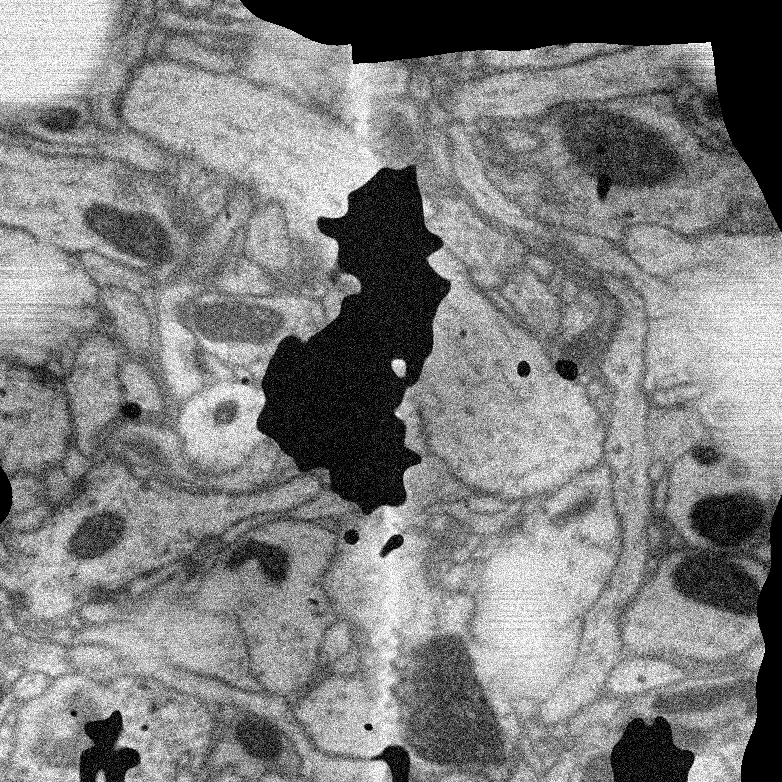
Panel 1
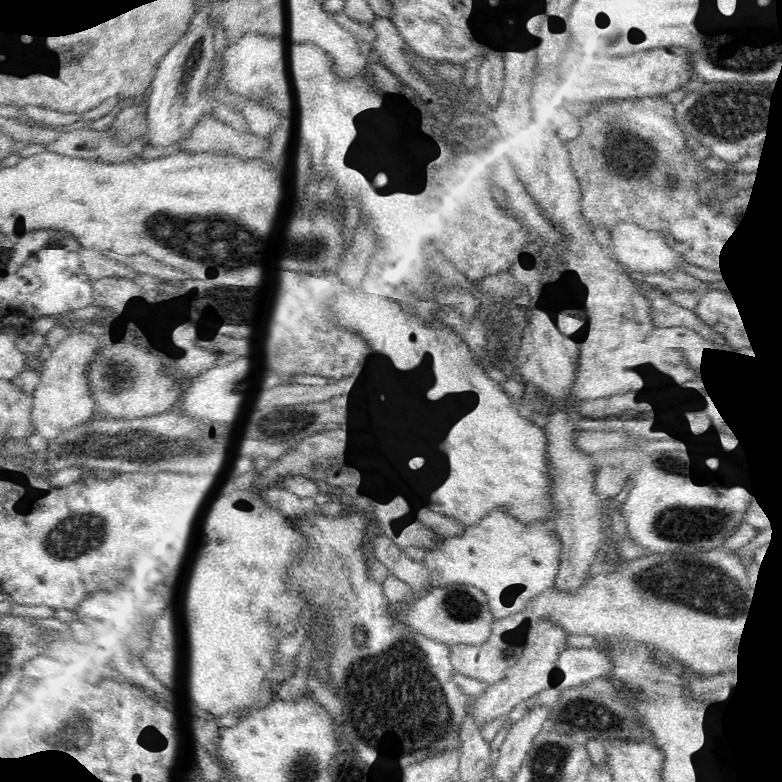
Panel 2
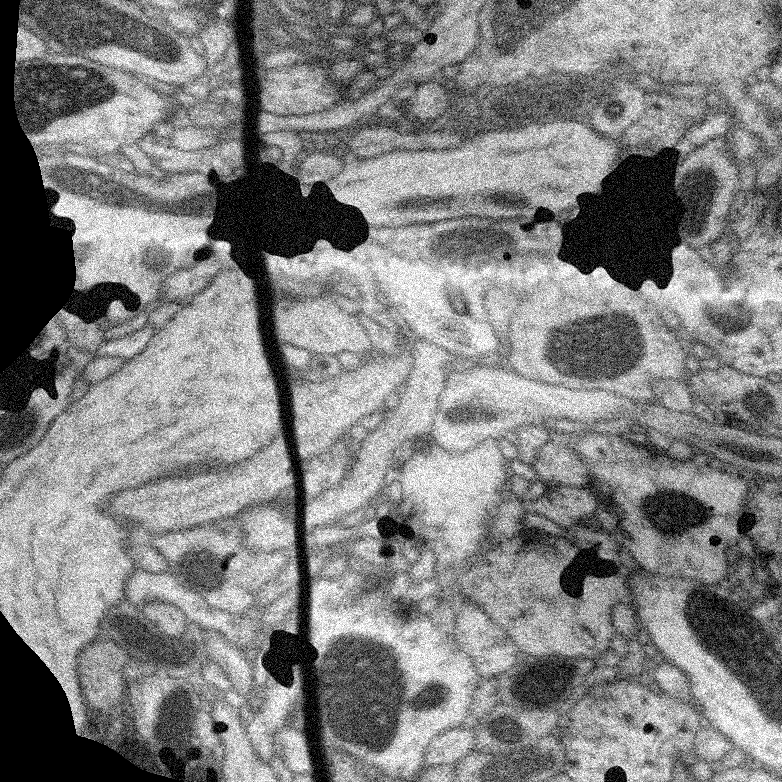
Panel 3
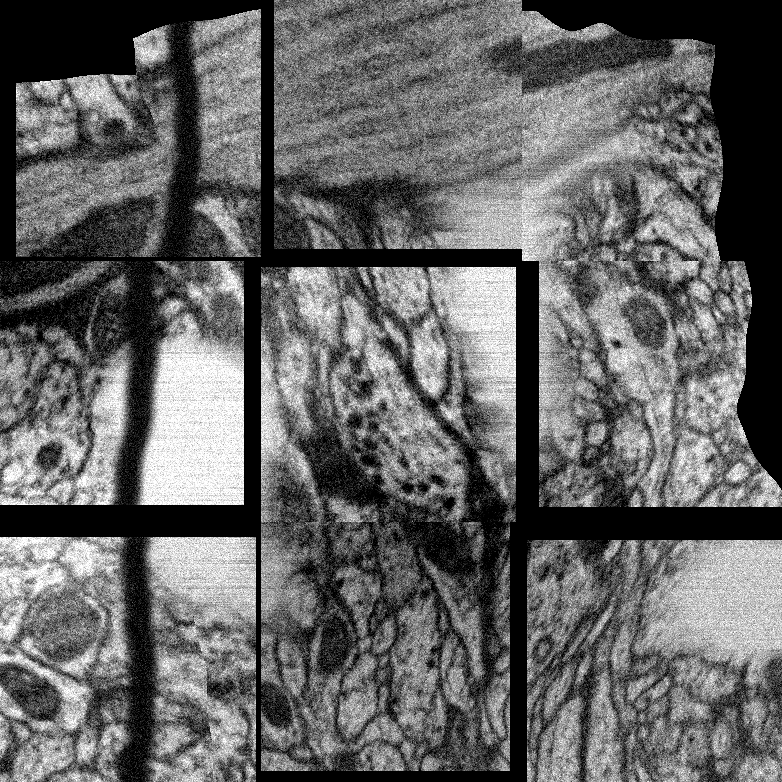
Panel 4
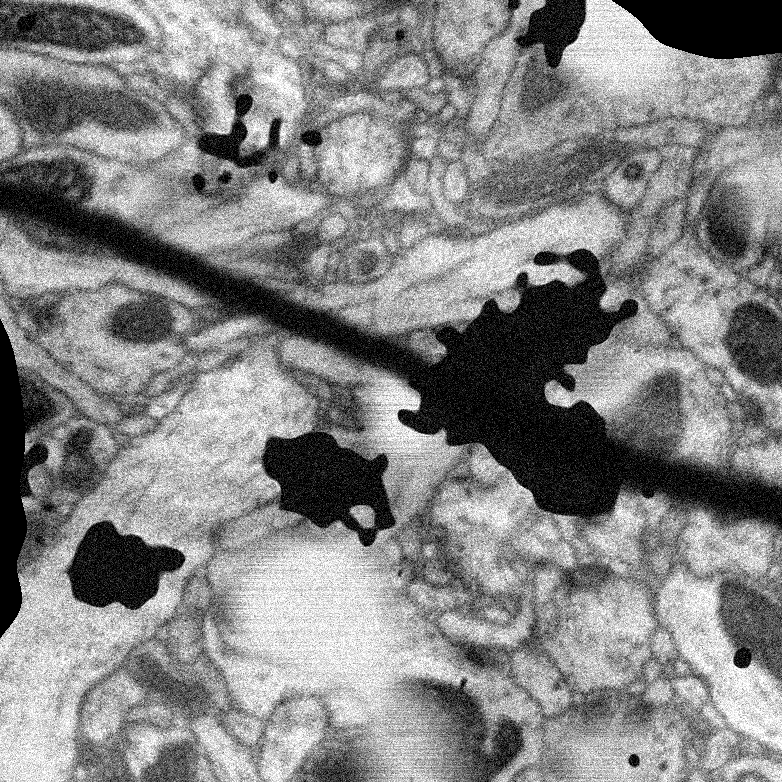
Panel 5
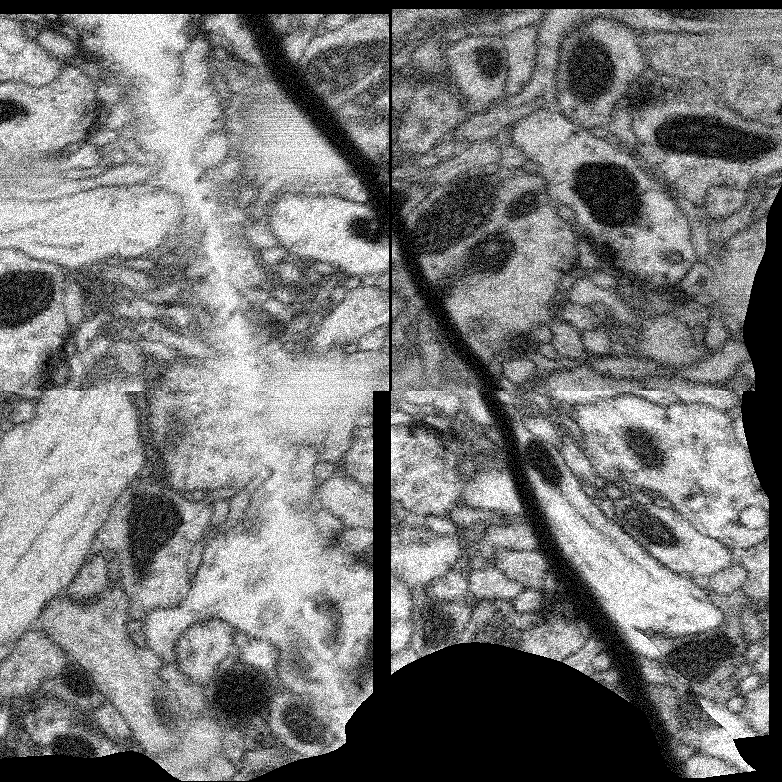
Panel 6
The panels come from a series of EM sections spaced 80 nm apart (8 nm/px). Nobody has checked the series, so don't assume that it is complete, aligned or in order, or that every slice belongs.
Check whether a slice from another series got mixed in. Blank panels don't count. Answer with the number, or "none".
4

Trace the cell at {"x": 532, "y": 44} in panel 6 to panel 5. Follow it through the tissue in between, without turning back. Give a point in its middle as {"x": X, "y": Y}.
{"x": 672, "y": 222}

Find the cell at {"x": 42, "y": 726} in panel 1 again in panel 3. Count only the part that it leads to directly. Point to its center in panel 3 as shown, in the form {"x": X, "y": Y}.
{"x": 623, "y": 745}

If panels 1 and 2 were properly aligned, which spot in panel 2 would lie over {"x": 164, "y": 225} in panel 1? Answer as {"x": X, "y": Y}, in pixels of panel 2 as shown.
{"x": 231, "y": 217}

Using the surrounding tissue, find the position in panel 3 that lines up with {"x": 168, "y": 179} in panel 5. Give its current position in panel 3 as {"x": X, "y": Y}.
{"x": 183, "y": 93}

